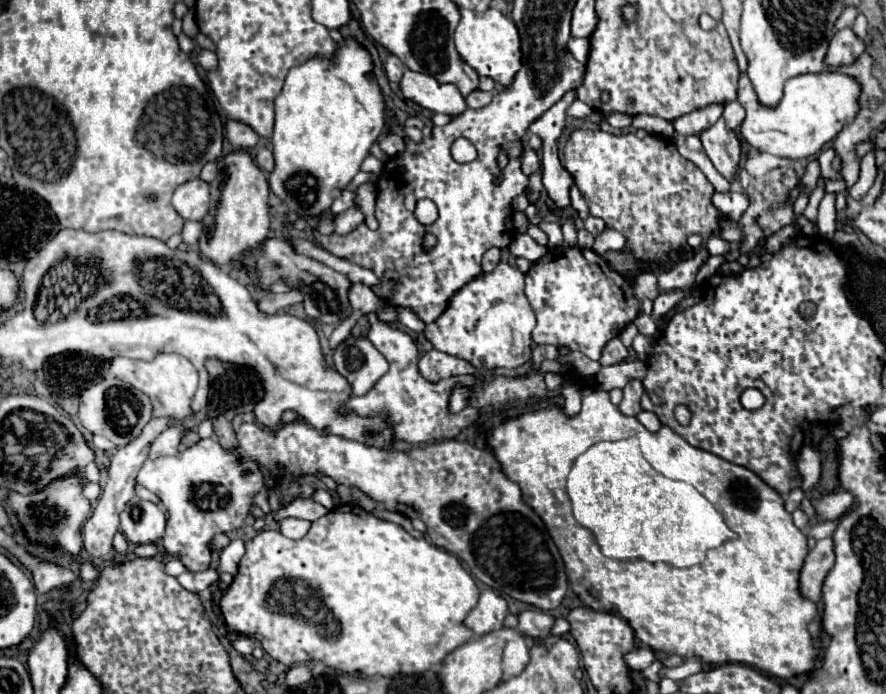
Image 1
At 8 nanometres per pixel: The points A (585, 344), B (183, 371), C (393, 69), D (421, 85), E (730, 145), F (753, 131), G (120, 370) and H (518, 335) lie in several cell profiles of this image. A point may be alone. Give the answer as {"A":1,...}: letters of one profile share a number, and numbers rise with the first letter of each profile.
{"A":1,"B":2,"C":3,"D":4,"E":5,"F":6,"G":2,"H":7}

